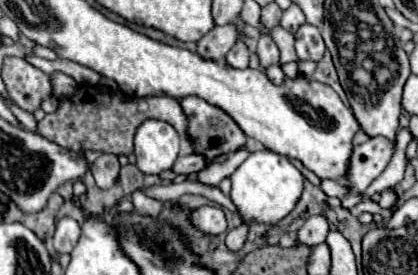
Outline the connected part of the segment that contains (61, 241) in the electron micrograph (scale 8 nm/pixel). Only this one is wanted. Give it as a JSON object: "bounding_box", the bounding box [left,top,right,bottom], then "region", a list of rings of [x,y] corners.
{"bounding_box":[54,217,80,253],"region":[[[62,217],[56,223],[56,235],[54,235],[54,251],[56,253],[70,253],[76,247],[76,241],[80,237],[80,225],[72,217]]]}

